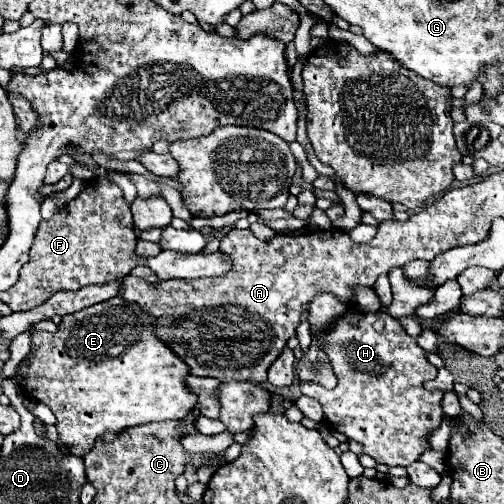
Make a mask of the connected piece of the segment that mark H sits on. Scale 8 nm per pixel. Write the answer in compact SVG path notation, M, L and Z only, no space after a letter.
M378 310L378 312L346 312L332 324L332 332L324 332L320 336L324 340L324 352L328 352L332 370L338 378L336 388L326 390L316 382L302 382L300 390L302 394L316 398L322 408L326 422L332 430L342 432L346 438L352 438L362 444L364 454L372 456L376 462L382 462L386 466L410 466L416 462L428 448L428 436L432 430L436 430L442 420L442 390L426 390L424 382L434 380L438 370L432 366L426 358L426 352L418 346L414 338L410 338L404 328L398 324L396 318L390 314Z

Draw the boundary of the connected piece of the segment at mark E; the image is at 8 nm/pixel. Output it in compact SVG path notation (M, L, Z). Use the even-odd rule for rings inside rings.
M116 296L80 312L66 314L58 324L58 332L40 330L32 334L32 350L24 370L26 382L22 390L54 412L58 436L68 450L78 450L84 456L96 440L106 434L120 434L126 428L150 422L184 420L188 416L196 404L196 396L188 392L184 384L188 366L166 344L156 340L154 330L148 312Z

